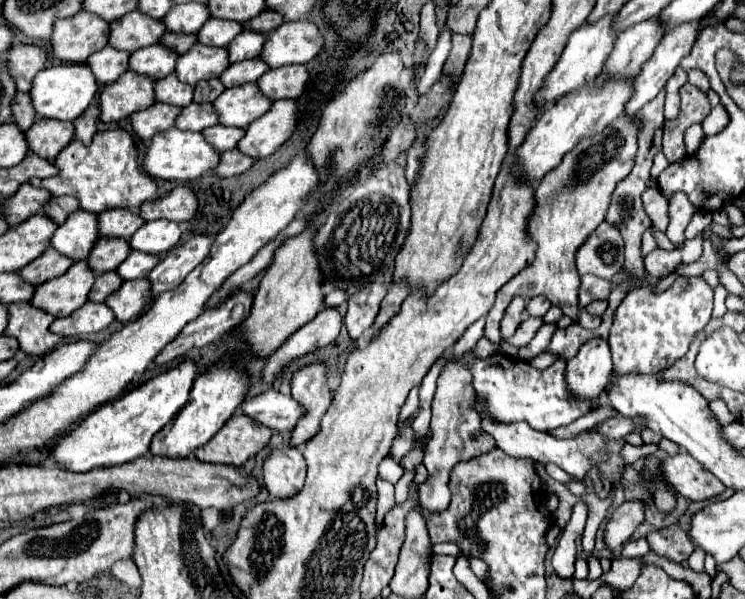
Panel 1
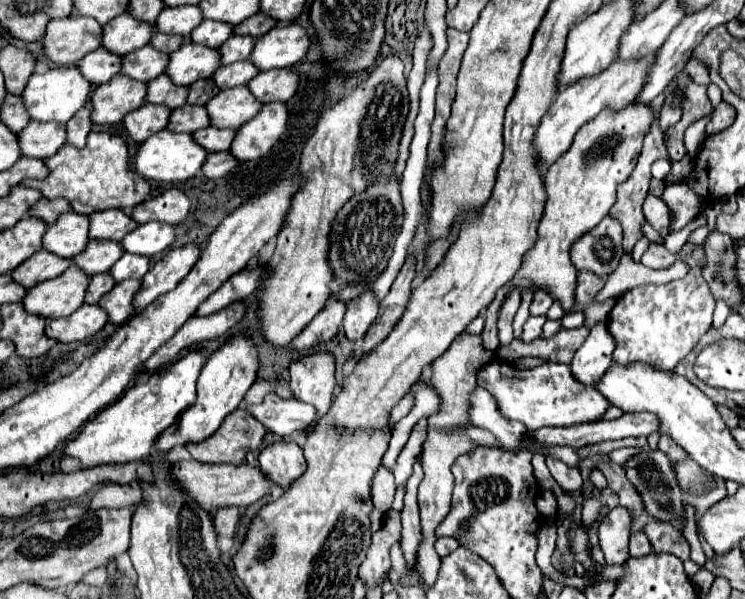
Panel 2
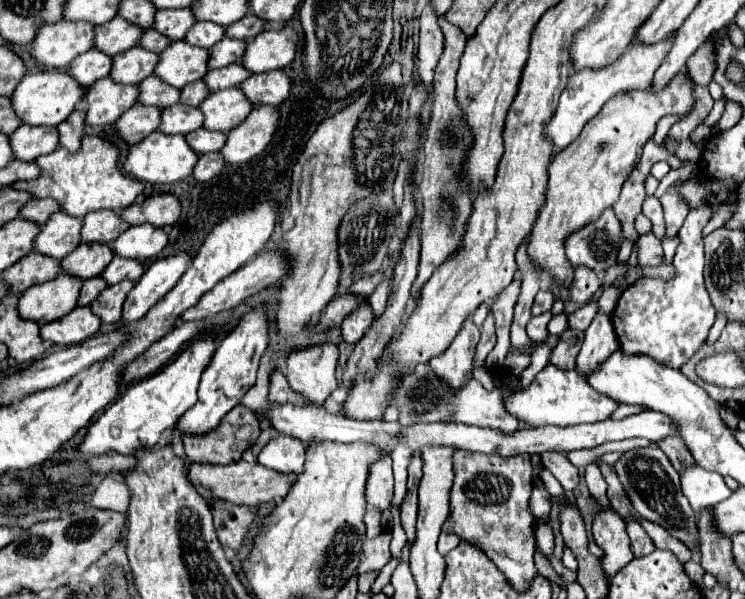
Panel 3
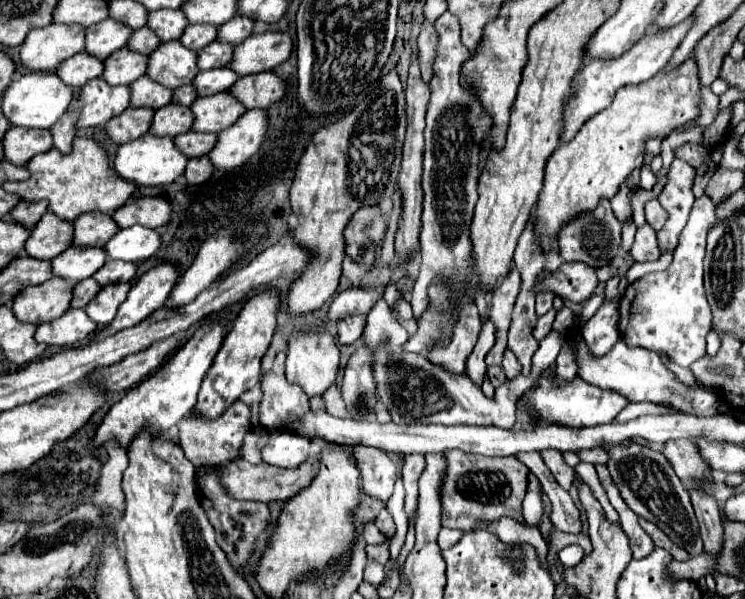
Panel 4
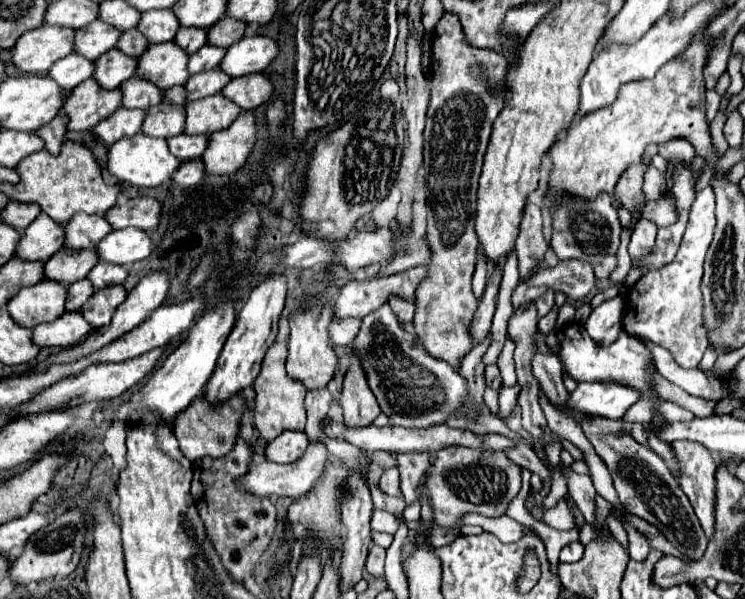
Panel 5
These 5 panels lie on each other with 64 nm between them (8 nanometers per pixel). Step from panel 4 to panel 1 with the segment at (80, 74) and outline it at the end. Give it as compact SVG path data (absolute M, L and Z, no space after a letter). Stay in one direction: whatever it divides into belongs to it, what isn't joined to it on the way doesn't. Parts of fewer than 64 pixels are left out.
M106 46L104 50L100 50L88 58L88 66L92 68L92 72L96 74L100 84L110 84L110 82L118 80L124 72L128 72L128 60L130 60L128 52Z

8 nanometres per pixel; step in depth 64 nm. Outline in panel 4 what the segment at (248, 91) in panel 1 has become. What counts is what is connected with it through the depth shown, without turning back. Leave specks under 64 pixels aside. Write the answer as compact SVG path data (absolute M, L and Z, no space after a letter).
M218 92L198 98L192 104L192 112L196 116L192 130L222 132L230 128L246 112L246 108L230 92Z

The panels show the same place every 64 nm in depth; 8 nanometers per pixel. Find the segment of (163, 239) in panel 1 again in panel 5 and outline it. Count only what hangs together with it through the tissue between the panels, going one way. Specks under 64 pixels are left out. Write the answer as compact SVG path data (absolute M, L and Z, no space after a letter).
M124 228L124 230L112 230L96 248L100 254L100 260L110 264L122 264L132 266L138 260L144 260L152 254L152 238L148 232L140 228Z

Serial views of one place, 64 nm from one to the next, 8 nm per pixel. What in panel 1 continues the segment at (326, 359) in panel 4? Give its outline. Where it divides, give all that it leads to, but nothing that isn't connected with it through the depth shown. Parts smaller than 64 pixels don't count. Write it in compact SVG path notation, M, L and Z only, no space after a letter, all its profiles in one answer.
M310 364L294 374L292 398L300 402L300 406L304 406L306 414L292 428L288 446L300 446L318 434L320 420L332 402L332 392L326 382L326 370L326 364Z

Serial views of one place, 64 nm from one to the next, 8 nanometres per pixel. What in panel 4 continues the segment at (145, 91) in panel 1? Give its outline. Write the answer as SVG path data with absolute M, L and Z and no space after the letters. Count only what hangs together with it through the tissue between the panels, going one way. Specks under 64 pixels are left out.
M94 78L84 88L80 88L80 100L84 108L80 110L78 128L100 126L130 106L130 88L110 86L104 78Z

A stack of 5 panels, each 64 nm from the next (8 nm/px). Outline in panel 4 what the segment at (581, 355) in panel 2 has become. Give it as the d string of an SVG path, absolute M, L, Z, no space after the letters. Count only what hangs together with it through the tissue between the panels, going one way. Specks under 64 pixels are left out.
M618 300L602 304L602 308L580 330L592 356L608 354L612 346L620 340L620 332L616 330L616 318L618 318Z

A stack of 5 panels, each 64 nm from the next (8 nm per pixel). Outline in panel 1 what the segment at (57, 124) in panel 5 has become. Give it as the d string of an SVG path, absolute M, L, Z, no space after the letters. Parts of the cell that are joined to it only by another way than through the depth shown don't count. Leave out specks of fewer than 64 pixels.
M96 104L94 106L88 106L88 110L84 114L80 114L80 118L74 120L74 126L76 126L76 138L82 140L84 144L92 142L92 136L96 134L96 122L98 122L98 116L100 116L100 106Z

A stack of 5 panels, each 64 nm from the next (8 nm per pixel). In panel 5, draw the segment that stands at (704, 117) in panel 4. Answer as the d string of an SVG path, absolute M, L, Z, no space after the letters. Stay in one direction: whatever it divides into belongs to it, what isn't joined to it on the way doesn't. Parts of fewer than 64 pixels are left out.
M706 90L706 118L709 124L714 120L718 108L720 108L720 96L712 90Z

